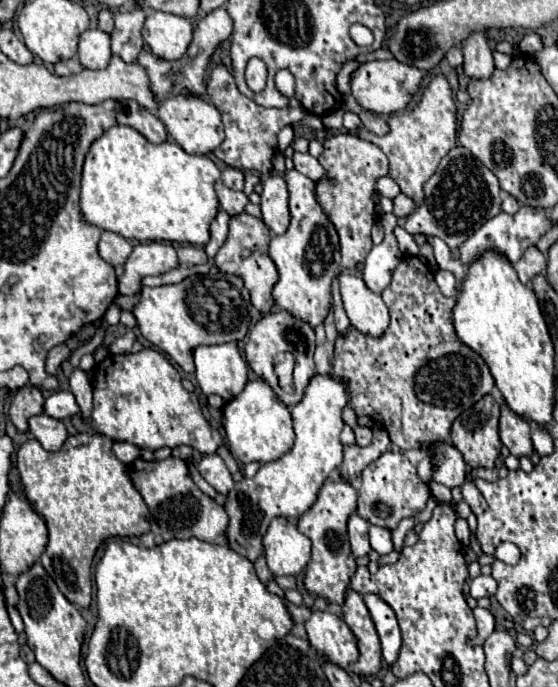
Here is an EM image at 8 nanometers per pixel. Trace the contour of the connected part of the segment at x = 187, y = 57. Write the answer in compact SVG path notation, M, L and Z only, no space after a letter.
M216 8L212 12L208 12L200 22L198 26L194 28L194 40L192 44L188 46L188 52L176 60L176 62L160 62L158 56L154 56L152 52L146 52L142 50L140 56L138 56L138 64L142 64L148 72L148 78L150 78L150 84L152 84L152 94L156 96L156 102L162 104L166 98L170 96L178 96L178 94L196 94L196 96L204 96L204 88L206 88L206 68L208 68L208 62L210 62L210 56L214 54L214 50L232 36L232 18L230 14L224 10L224 8Z

